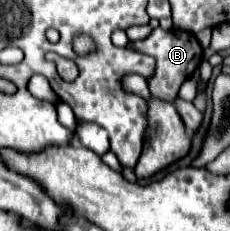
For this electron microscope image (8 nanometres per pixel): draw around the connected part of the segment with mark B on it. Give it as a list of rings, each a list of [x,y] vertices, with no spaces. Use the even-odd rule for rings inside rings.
[[[158,27],[146,39],[130,43],[130,47],[156,59],[156,71],[148,79],[148,89],[150,89],[152,95],[156,95],[160,99],[168,99],[168,101],[172,101],[178,95],[178,89],[180,89],[182,81],[186,81],[202,61],[202,47],[200,47],[198,39],[192,33],[180,31],[180,29],[164,31],[164,29]]]

